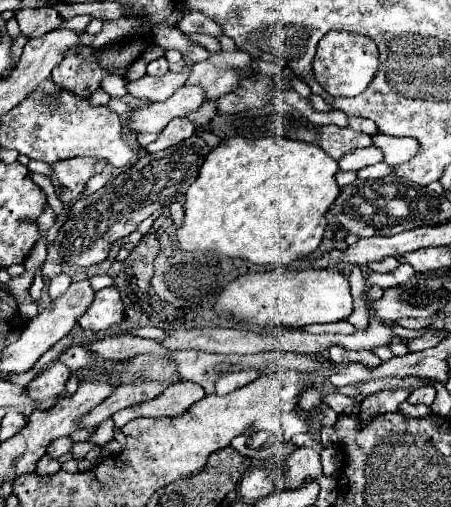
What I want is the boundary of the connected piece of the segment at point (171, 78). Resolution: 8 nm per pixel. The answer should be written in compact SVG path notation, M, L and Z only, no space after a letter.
M184 57L182 71L168 71L162 77L144 75L142 79L128 83L128 93L134 97L148 99L148 101L164 101L164 99L172 97L174 91L178 91L180 87L186 85L188 75L190 75L190 67L192 67L192 63Z

